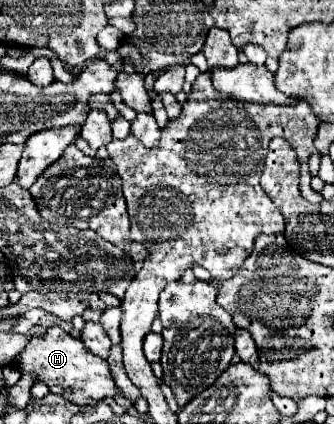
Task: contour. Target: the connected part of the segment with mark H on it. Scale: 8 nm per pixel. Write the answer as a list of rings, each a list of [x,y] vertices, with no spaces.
[[[60,327],[48,329],[46,337],[34,337],[26,345],[26,349],[18,355],[18,369],[22,373],[36,371],[38,381],[46,383],[50,387],[50,393],[58,393],[76,405],[96,405],[106,397],[122,395],[122,391],[116,387],[110,375],[110,367],[106,359],[98,359],[96,355],[90,355],[82,347],[80,339],[72,339]]]

